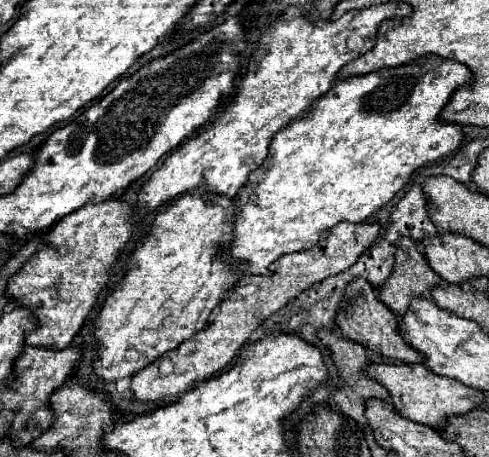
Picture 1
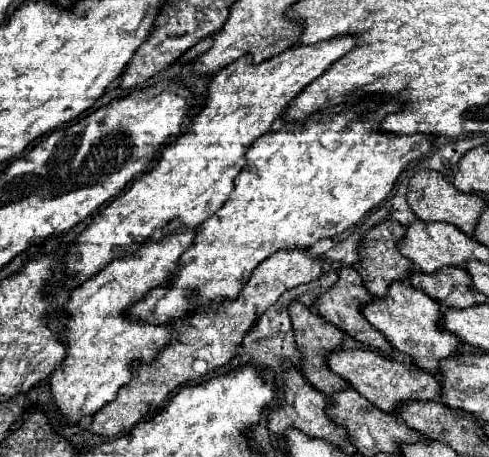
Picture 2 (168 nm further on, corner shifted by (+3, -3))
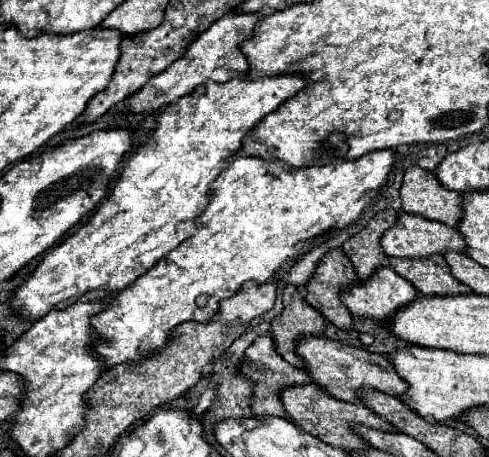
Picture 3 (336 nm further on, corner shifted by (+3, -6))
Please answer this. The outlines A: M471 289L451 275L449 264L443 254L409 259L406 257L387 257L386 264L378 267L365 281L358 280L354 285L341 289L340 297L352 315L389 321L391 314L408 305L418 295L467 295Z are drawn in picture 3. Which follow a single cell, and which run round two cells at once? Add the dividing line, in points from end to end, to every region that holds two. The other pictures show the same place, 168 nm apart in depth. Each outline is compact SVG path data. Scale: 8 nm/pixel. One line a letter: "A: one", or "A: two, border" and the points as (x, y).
A: two, border (386, 264), (389, 264), (403, 276), (418, 294)

